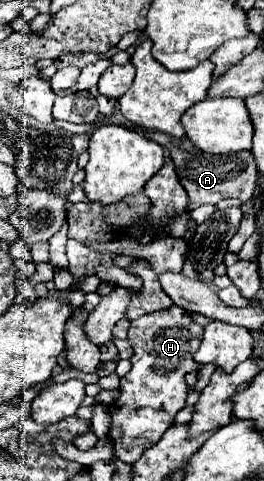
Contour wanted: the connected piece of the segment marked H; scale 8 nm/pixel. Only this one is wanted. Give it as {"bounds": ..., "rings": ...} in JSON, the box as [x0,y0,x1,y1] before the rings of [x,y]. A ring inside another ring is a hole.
{"bounds":[109,305,203,463],"rings":[[[177,305],[139,317],[129,327],[129,343],[133,347],[133,369],[121,377],[121,397],[109,407],[113,425],[109,437],[115,455],[123,463],[135,463],[145,449],[155,445],[161,435],[171,427],[179,409],[185,407],[187,383],[185,373],[199,371],[193,353],[199,349],[203,327]]]}

